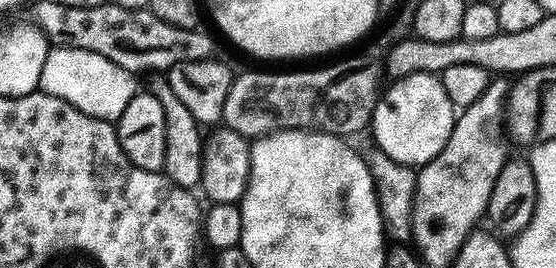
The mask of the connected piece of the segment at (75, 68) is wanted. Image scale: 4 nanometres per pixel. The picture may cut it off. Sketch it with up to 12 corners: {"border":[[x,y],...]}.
{"border":[[58,46],[39,87],[114,122],[137,92],[105,56]]}

